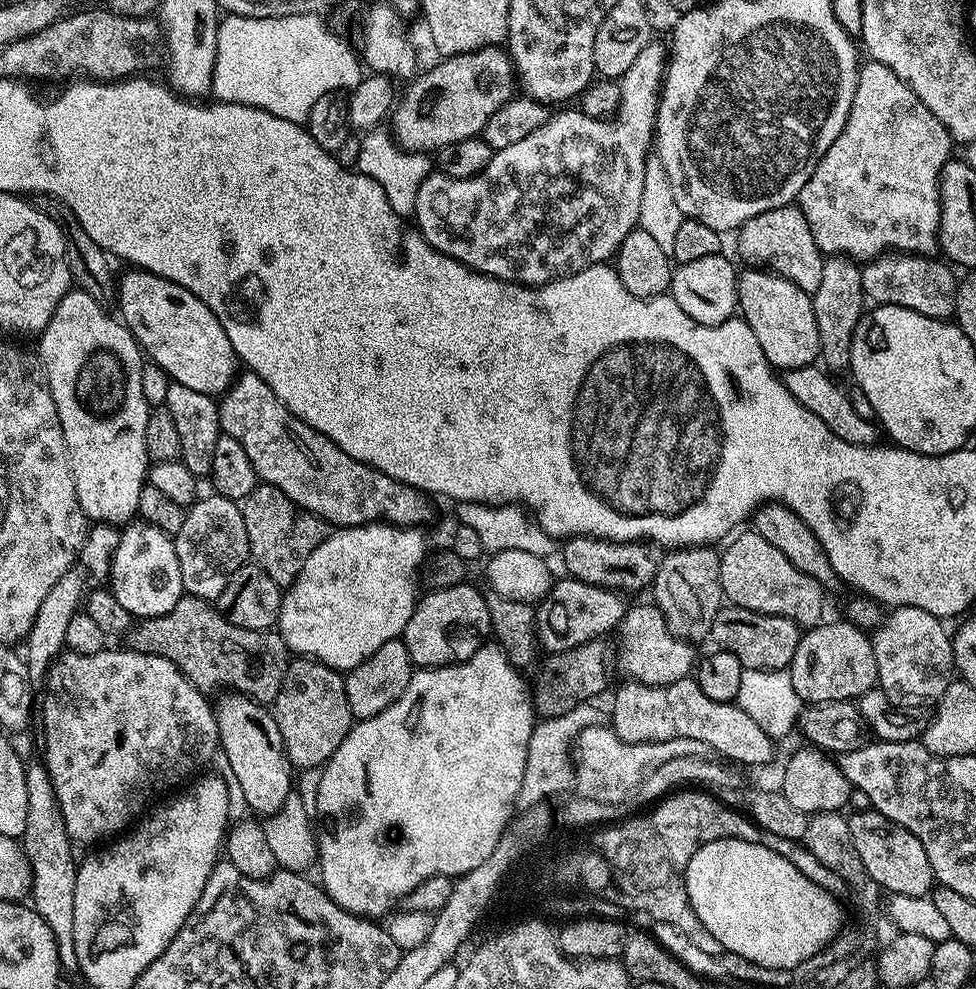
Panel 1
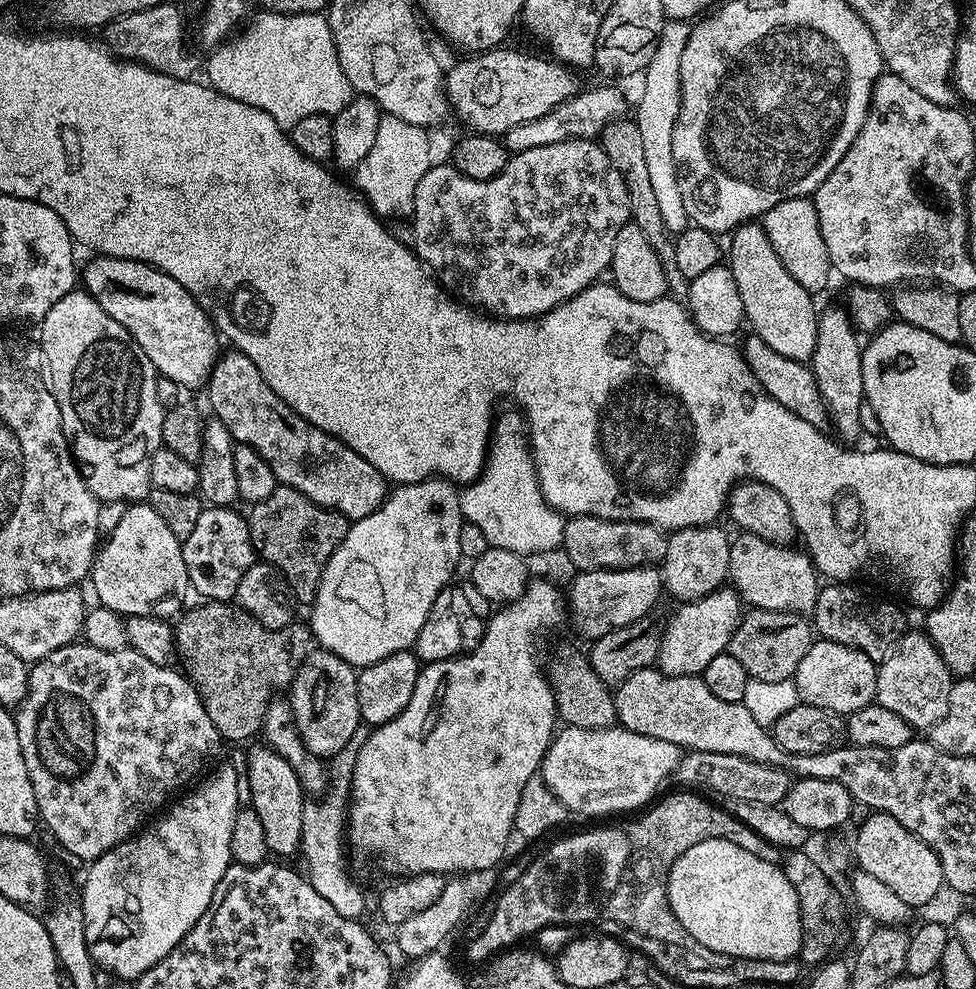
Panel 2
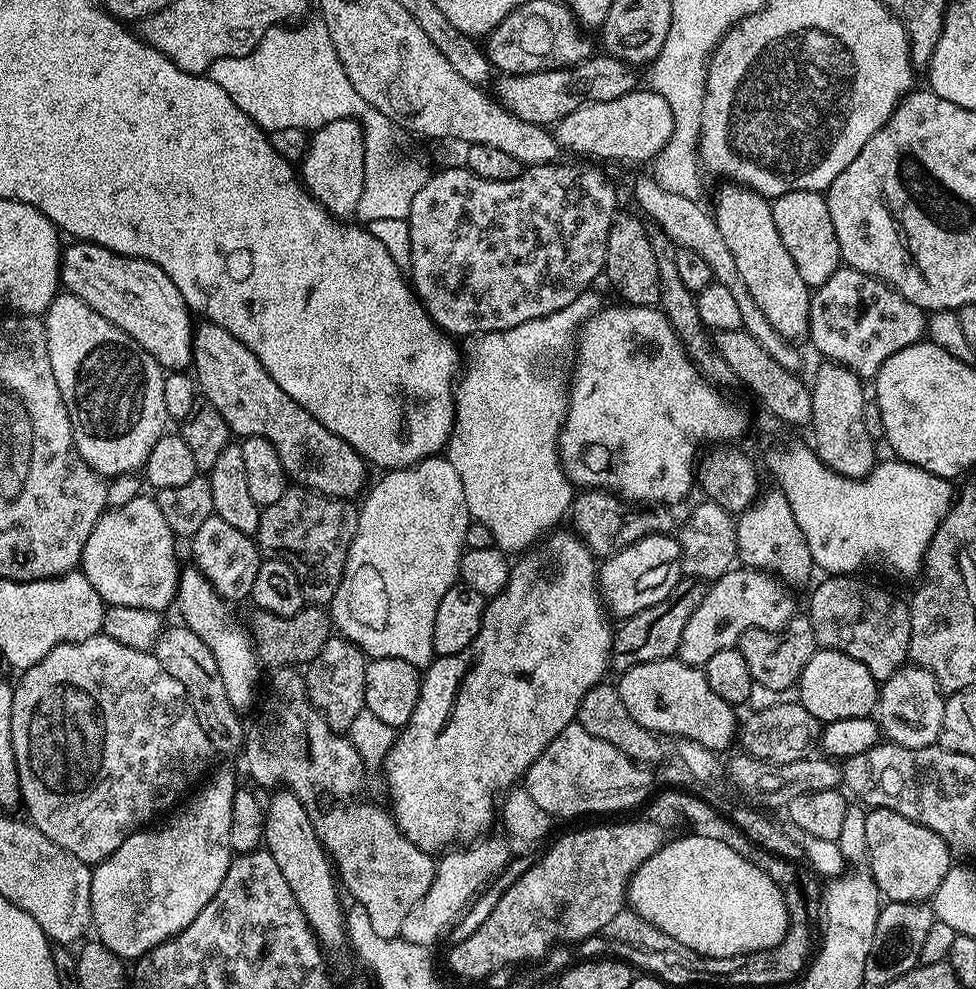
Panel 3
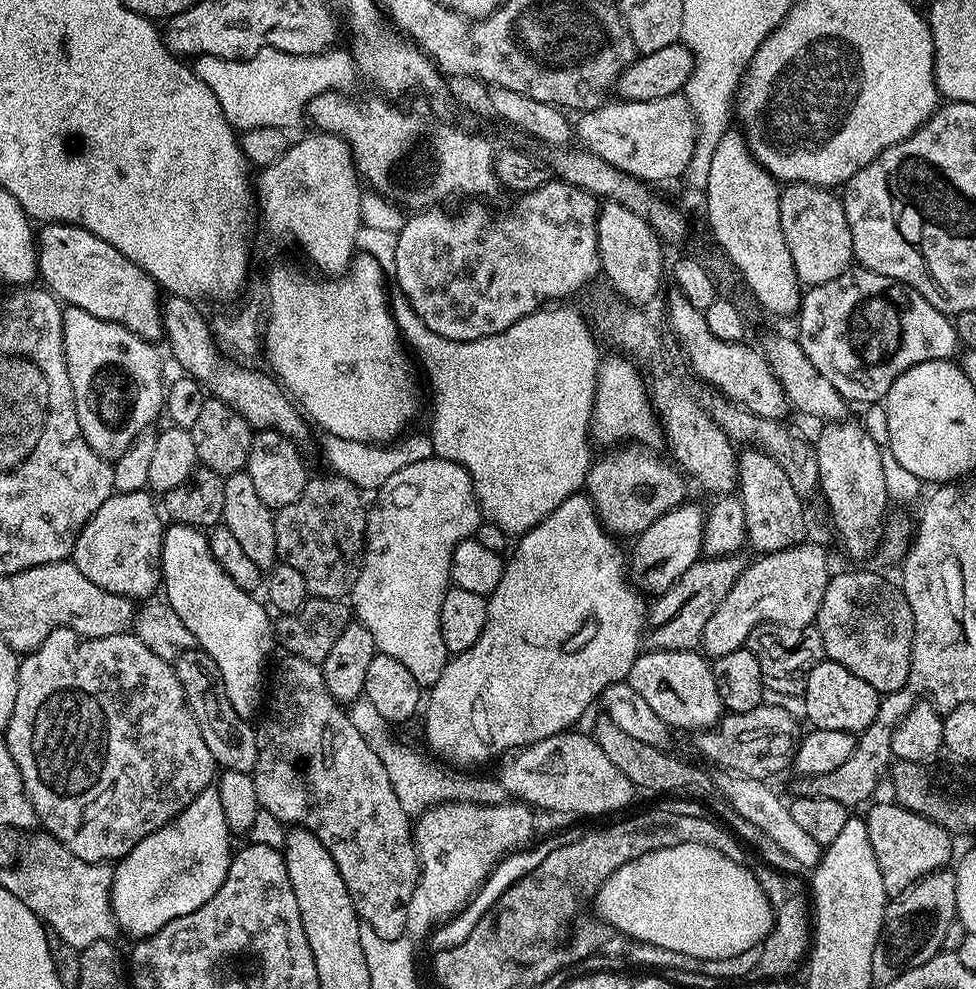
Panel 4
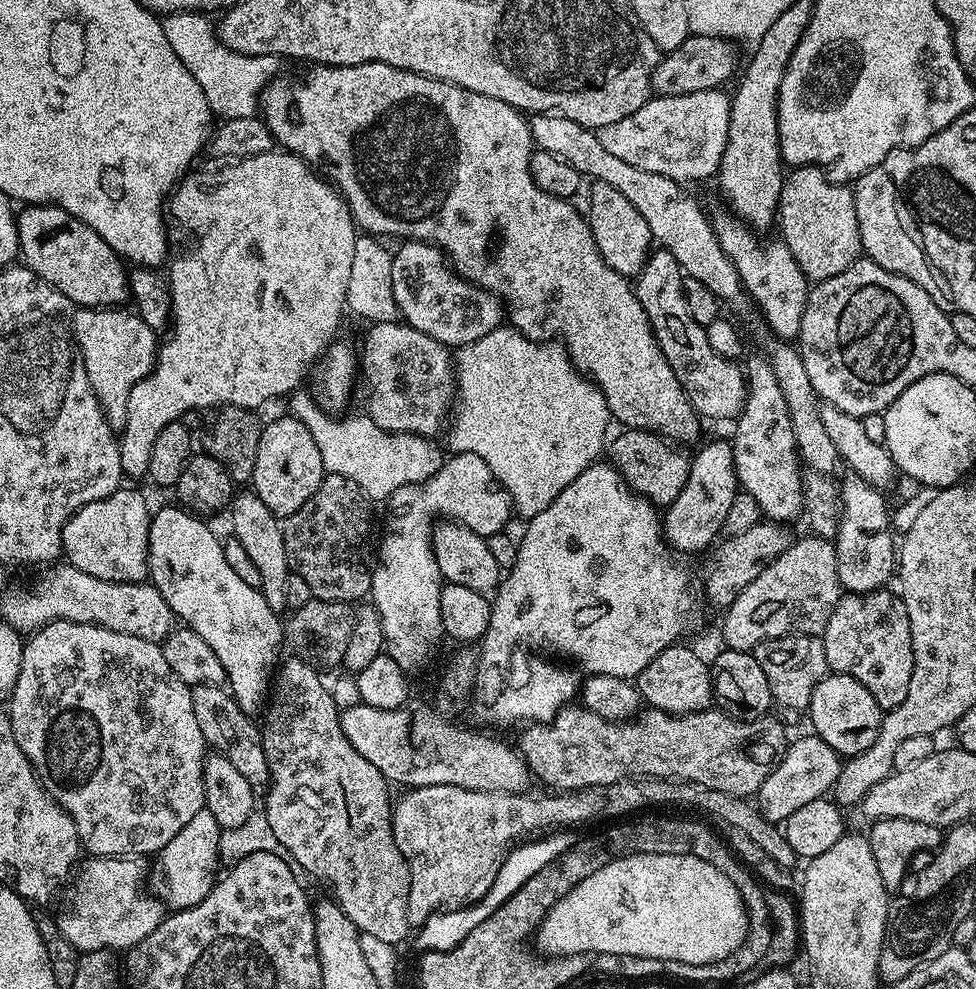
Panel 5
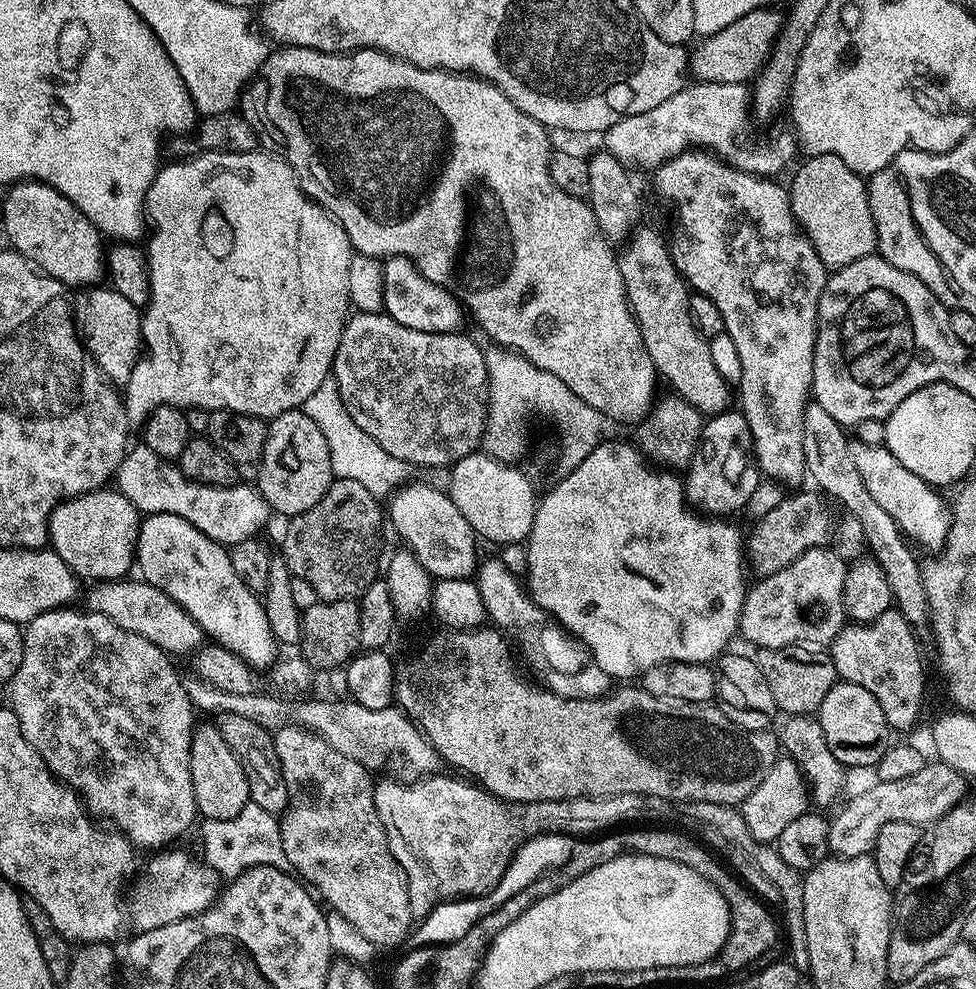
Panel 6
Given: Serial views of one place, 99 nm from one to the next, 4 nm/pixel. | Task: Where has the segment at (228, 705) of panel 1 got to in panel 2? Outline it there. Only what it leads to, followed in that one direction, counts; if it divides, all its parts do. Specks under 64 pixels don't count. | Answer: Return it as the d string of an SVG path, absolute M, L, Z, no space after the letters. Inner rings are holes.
M259 746L248 756L248 780L246 776L246 792L252 795L251 808L258 814L262 822L262 830L266 830L266 846L269 853L276 858L292 856L301 851L300 835L302 822L306 813L304 795L306 789L301 784L298 774L271 748Z

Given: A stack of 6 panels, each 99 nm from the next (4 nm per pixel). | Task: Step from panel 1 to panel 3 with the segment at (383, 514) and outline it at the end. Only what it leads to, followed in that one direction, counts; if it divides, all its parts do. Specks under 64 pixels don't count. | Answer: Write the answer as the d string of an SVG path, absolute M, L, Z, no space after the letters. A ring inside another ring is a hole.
M211 322L201 325L201 328L199 325L195 329L192 341L192 364L196 368L194 379L203 399L214 405L222 418L226 418L229 429L235 435L237 432L237 437L257 436L266 438L266 442L273 444L278 450L278 456L282 458L289 481L345 502L356 498L352 496L358 495L360 491L361 495L365 491L364 479L368 476L367 470L369 471L364 457L358 455L345 440L338 438L338 434L330 434L330 430L326 430L326 426L322 426L322 422L314 419L309 412L302 410L302 406L298 406L298 402L294 402L294 398L290 398L290 394L286 394L286 390L282 390L282 386L278 386L278 382L270 378L270 374L266 374L256 355L242 342L238 342L234 334L230 334L230 330Z

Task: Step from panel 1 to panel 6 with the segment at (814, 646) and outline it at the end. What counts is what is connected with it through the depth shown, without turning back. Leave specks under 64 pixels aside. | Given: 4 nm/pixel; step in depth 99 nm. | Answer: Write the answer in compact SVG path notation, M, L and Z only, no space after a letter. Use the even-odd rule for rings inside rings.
M843 682L835 684L830 694L822 698L818 719L834 758L838 758L838 762L844 765L845 769L875 769L876 763L882 759L890 746L890 729L886 722L886 714L882 714L878 698L874 698L870 690L862 690L862 686Z

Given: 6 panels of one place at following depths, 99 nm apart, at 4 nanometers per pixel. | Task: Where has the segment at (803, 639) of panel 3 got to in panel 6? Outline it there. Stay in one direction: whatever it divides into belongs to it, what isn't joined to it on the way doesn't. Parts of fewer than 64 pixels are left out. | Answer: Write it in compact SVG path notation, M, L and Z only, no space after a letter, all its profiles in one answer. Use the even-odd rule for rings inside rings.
M803 643L785 648L762 648L755 653L754 659L770 685L770 694L774 694L777 709L781 713L788 712L789 717L819 713L822 698L826 698L826 694L830 694L832 687L838 683L831 655Z

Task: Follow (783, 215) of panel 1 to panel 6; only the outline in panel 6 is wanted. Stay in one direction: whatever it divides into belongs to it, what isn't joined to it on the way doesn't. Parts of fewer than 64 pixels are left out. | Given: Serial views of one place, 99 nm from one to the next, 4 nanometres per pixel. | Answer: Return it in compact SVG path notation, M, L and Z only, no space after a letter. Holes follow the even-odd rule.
M834 154L808 156L805 161L800 169L797 167L791 173L788 197L794 218L810 238L824 267L829 270L844 268L850 262L858 262L858 258L873 255L876 252L876 227L874 214L870 214L865 177L850 170L850 166Z

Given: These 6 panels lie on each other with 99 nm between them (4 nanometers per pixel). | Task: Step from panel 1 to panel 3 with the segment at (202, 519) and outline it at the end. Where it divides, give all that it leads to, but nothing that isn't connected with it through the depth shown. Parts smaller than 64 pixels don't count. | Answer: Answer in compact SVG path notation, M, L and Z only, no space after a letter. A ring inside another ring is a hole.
M213 514L199 527L198 532L190 539L192 545L191 563L207 578L210 586L224 600L247 601L252 595L254 578L258 578L258 570L262 553L253 537L242 534L230 522L222 522L222 518Z

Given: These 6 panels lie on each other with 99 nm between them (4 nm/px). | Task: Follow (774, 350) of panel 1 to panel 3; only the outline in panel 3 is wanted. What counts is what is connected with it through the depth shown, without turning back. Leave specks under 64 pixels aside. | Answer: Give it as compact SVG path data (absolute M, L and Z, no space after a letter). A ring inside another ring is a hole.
M728 182L723 186L725 188L716 196L714 215L718 230L722 230L722 238L726 238L726 247L730 254L734 254L742 282L746 282L754 302L758 302L762 314L766 314L770 326L774 326L784 340L800 342L800 339L808 336L812 292L808 284L802 282L802 274L798 274L794 258L790 258L786 246L782 246L778 226L774 226L769 197L742 184Z

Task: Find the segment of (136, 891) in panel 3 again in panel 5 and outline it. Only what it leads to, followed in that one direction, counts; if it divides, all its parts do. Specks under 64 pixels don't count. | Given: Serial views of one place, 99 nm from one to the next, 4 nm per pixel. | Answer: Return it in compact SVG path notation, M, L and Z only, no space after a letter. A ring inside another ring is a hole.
M208 811L194 814L170 842L158 854L160 860L156 868L160 871L160 877L156 880L155 895L163 900L169 909L179 910L193 908L210 894L218 879L216 867L221 867L222 861L219 854L219 838L221 829L218 822L214 822L214 814Z

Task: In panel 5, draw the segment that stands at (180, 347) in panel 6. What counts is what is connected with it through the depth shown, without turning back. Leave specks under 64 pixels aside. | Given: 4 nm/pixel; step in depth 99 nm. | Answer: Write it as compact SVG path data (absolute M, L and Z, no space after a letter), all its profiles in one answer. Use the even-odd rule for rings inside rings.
M273 150L266 154L254 154L245 160L229 163L229 168L221 174L213 186L210 181L200 180L193 174L185 175L176 185L167 201L166 208L170 220L180 228L185 228L190 235L196 236L196 241L185 250L181 256L173 255L167 265L166 279L168 293L172 295L172 311L170 313L170 333L172 337L159 345L156 353L156 366L152 373L140 380L130 390L130 402L126 410L126 422L119 429L120 457L125 477L148 476L148 451L154 446L154 438L162 434L162 426L177 423L187 412L207 410L217 404L233 404L253 410L260 410L267 400L275 396L287 397L301 387L300 379L309 375L310 369L323 356L329 344L337 339L336 331L340 328L340 319L346 316L346 286L350 286L350 266L354 263L354 242L358 235L356 224L348 209L344 197L329 181L321 178L314 171L311 163L301 160L287 150Z

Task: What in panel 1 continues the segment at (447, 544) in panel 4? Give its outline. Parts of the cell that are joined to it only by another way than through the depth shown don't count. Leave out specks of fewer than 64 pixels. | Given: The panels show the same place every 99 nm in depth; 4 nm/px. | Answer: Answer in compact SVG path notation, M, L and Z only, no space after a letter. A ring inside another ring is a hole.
M377 522L358 528L340 528L327 536L314 550L314 554L310 554L310 558L306 558L302 570L296 576L296 581L287 585L280 602L278 631L284 640L284 644L288 647L289 653L299 654L304 658L319 660L320 663L347 674L362 662L366 662L366 658L370 658L370 654L374 654L374 650L378 650L378 646L386 646L386 642L401 639L406 630L406 622L410 622L410 614L414 614L418 599L418 591L416 592L415 586L412 585L412 574L415 572L416 566L424 558L424 536L420 532L423 531L417 530L412 526L400 527L393 526L387 522Z

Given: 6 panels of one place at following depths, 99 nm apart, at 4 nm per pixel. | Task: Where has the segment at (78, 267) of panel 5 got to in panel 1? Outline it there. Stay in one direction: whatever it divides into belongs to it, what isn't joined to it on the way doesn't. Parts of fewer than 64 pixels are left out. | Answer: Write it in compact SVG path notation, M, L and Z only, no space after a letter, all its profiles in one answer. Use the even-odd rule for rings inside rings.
M143 270L131 271L118 280L119 315L122 317L122 323L132 331L132 336L145 357L167 372L175 383L190 386L190 390L198 390L213 398L227 392L238 376L238 357L234 346L230 346L230 338L226 338L226 330L222 330L222 322L218 322L210 306L206 306L206 302L190 294L190 290L170 282L165 276Z

